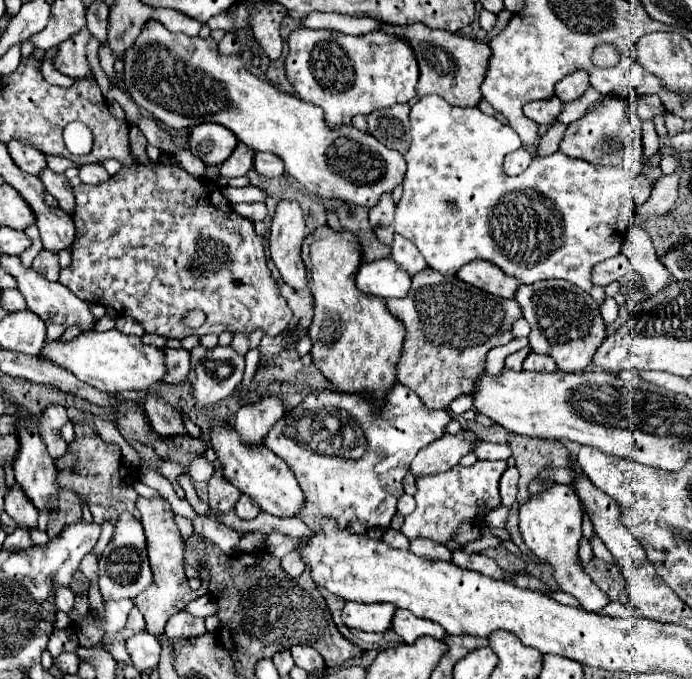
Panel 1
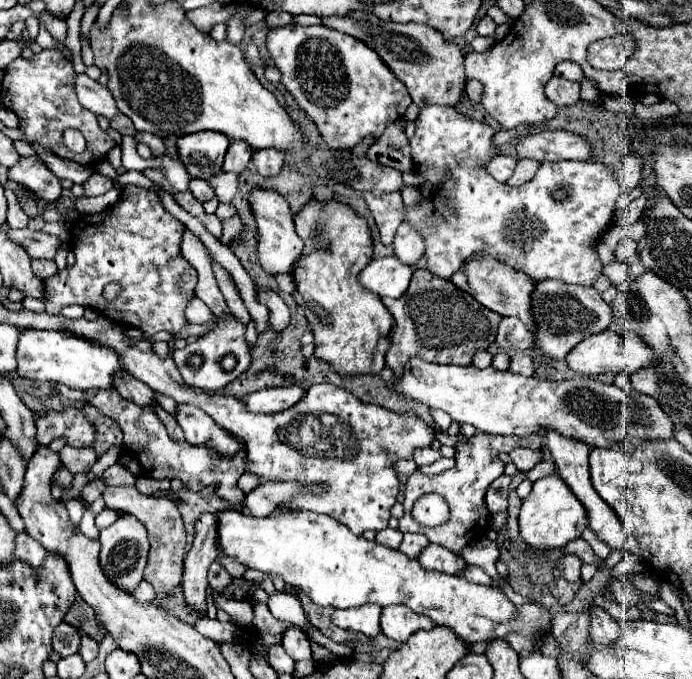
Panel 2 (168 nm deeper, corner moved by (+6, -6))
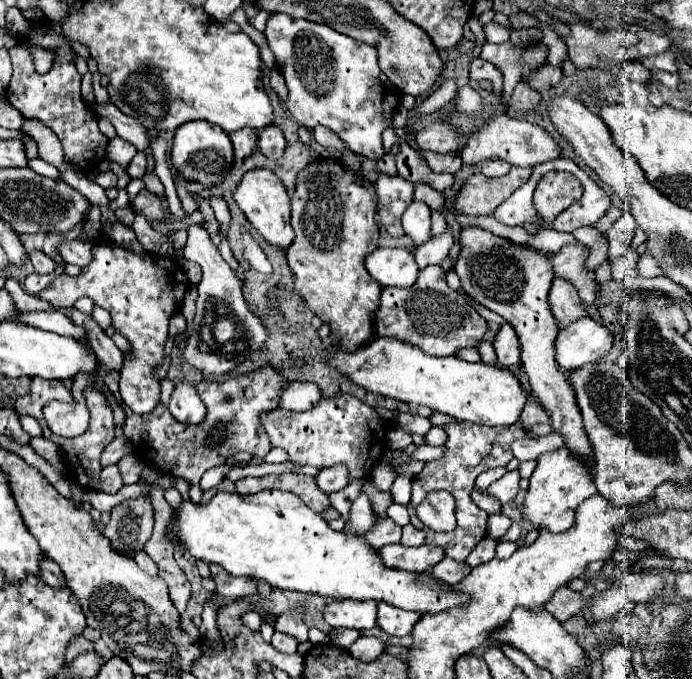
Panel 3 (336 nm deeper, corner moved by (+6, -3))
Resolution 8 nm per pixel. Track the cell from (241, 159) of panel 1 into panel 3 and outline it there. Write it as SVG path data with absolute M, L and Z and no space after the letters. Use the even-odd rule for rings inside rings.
M238 129L238 131L232 131L230 133L230 139L232 139L232 145L234 145L234 159L236 161L242 161L246 157L252 155L252 151L256 149L256 131L254 129Z

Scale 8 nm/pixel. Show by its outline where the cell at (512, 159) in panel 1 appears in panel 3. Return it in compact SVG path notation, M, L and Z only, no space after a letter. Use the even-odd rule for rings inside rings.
M500 159L484 161L484 163L482 163L482 169L480 169L480 173L486 175L486 177L502 177L502 175L506 175L508 171L510 171L510 165L504 163L504 161L500 161Z

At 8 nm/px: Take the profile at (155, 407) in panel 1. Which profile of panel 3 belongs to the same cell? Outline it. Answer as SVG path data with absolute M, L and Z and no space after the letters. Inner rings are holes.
M76 308L72 309L72 321L88 329L88 343L92 345L96 357L100 359L102 367L106 371L120 371L124 365L124 353L114 345L114 341L96 325L96 321L90 315L84 315Z

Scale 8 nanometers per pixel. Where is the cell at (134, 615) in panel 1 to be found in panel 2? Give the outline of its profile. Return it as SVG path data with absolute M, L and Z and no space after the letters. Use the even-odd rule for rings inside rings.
M142 580L142 584L136 588L134 596L136 596L136 600L140 600L140 602L146 602L146 600L154 600L154 596L156 596L156 590L152 588L152 584L150 584L150 582Z

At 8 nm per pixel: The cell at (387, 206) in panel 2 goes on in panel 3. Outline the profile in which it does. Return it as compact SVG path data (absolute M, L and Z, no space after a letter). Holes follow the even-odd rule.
M382 175L374 183L374 189L378 195L378 215L384 229L392 237L402 237L404 231L400 225L400 217L414 199L414 185L402 177Z

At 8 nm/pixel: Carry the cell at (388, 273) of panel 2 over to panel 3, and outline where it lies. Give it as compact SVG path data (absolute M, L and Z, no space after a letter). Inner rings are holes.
M376 249L366 257L366 269L382 287L412 287L418 265L408 249Z

